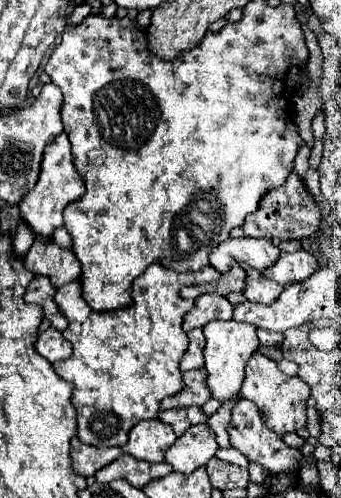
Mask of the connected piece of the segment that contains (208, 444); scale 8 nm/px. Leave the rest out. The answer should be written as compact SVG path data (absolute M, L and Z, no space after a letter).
M193 425L189 427L177 441L167 449L165 461L173 465L179 473L193 473L197 467L207 465L207 461L219 449L215 441L215 433L209 425Z

